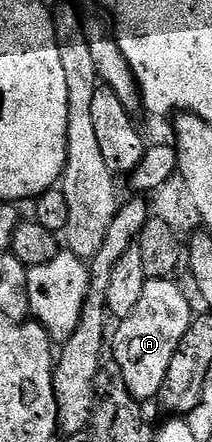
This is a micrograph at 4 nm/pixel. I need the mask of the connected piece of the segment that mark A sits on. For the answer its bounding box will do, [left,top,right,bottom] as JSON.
[110,280,194,402]

